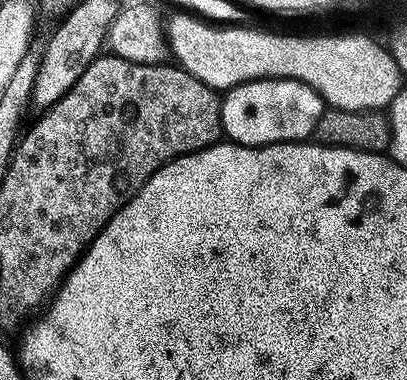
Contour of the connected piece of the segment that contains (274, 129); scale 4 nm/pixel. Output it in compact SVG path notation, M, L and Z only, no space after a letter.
M250 80L226 89L221 100L223 136L232 144L261 148L265 144L303 142L314 133L325 111L317 90L300 80Z

